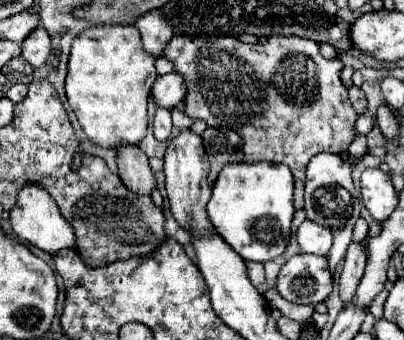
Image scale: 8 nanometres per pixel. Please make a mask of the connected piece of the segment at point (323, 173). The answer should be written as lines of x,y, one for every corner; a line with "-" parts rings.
322,152
310,160
308,172
306,172
304,210
306,210
308,220
318,222
318,224
332,230
334,246
328,254
328,262
330,262
332,272
334,272
336,264
346,256
346,250
348,250
350,238
352,238
352,228
354,228
356,220
360,218
360,198
358,196
360,194
352,182
352,166
348,162
344,162
338,154

